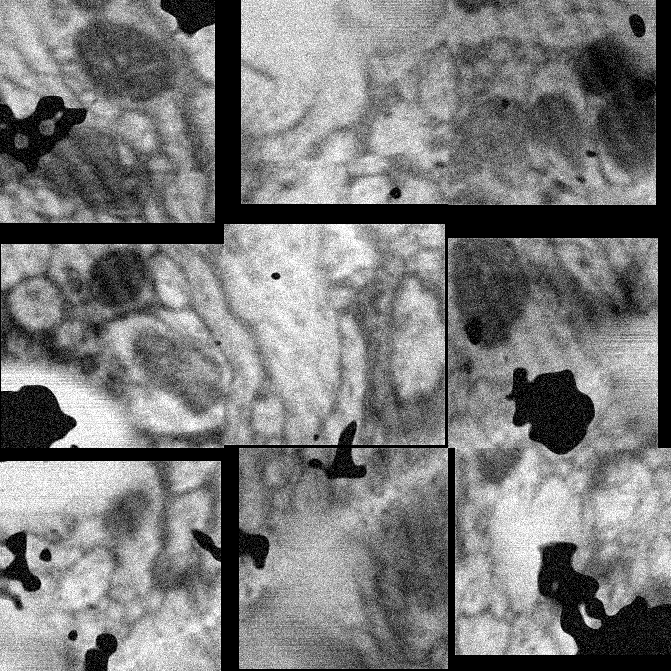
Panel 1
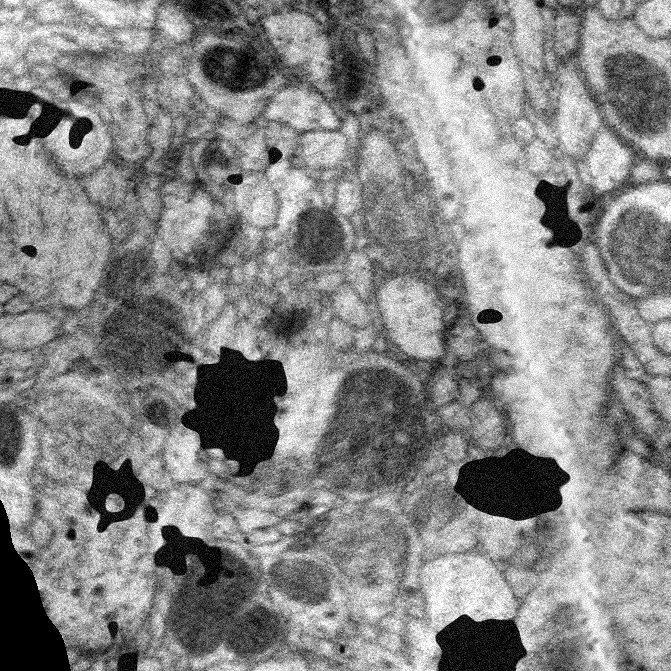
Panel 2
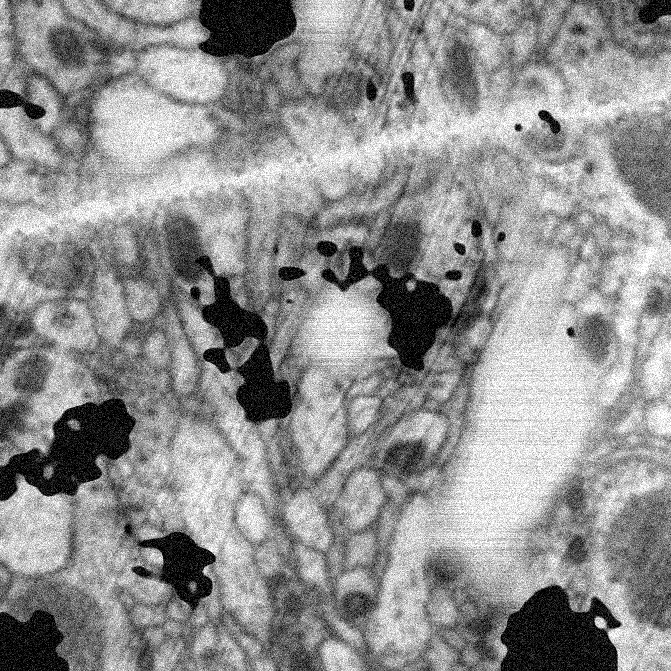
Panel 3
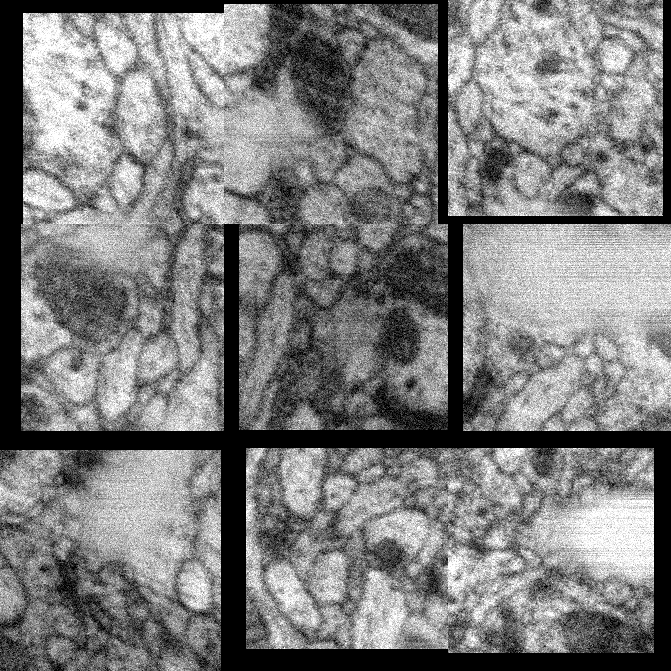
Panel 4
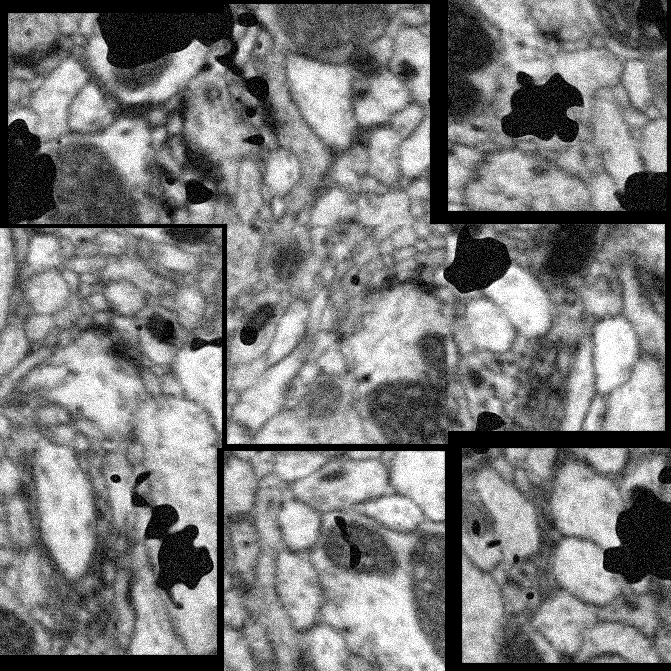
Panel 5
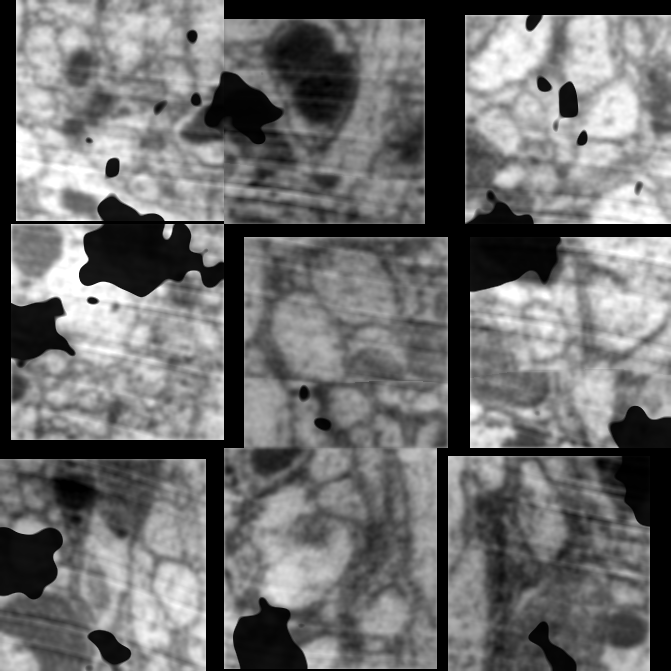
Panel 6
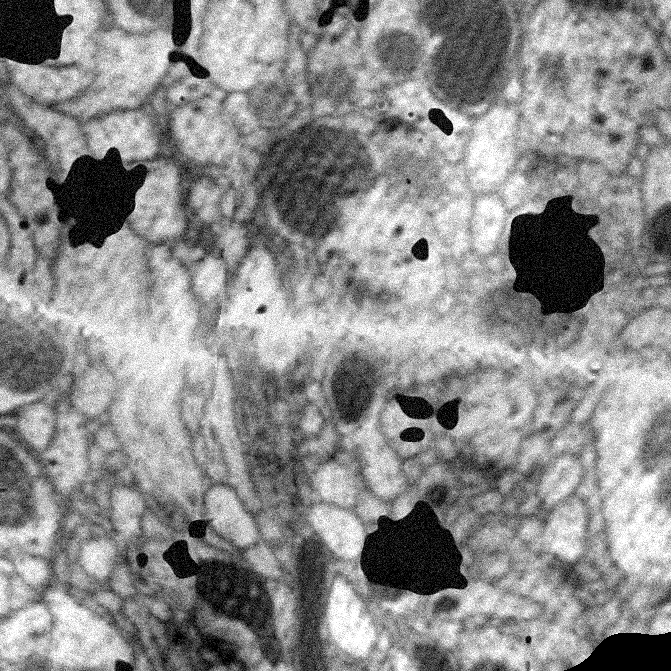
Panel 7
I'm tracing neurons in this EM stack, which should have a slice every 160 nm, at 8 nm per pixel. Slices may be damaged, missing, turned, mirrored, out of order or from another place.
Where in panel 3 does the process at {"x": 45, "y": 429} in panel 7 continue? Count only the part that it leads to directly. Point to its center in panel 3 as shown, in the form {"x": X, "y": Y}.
{"x": 66, "y": 324}

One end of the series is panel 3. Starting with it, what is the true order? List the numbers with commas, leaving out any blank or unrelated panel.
3, 4, 5, 7, 2, 1, 6

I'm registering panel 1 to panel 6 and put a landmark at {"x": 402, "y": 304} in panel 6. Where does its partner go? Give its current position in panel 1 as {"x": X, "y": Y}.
{"x": 457, "y": 107}

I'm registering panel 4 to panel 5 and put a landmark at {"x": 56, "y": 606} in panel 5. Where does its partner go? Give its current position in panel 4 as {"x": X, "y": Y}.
{"x": 342, "y": 360}

